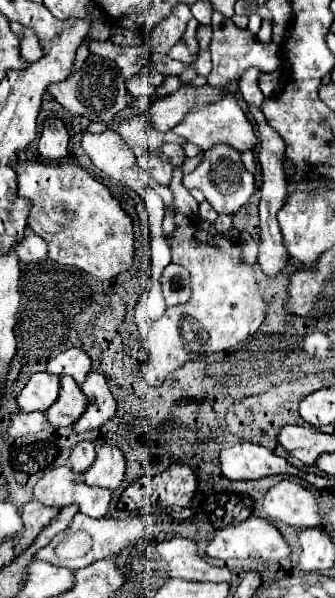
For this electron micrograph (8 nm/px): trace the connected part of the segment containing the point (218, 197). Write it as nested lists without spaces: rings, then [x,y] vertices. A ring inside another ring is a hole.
[[[213,145],[213,149],[203,153],[203,161],[191,173],[183,175],[183,185],[199,187],[217,213],[235,213],[249,201],[255,189],[255,177],[241,163],[241,153],[229,149],[229,145]]]

